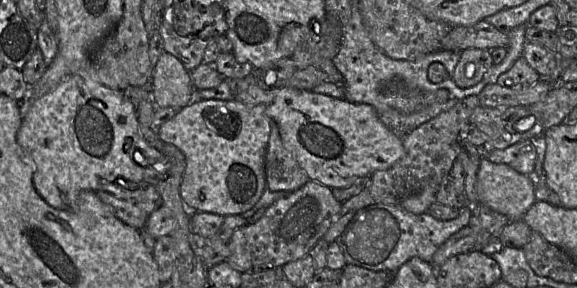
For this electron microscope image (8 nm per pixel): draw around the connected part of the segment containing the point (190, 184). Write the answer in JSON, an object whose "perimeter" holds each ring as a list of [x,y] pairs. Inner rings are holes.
{"perimeter":[[[196,99],[187,106],[176,110],[173,118],[163,123],[157,130],[157,136],[163,142],[176,146],[185,156],[186,166],[181,180],[180,196],[191,212],[209,212],[222,216],[241,215],[251,209],[260,199],[266,187],[265,154],[270,137],[272,120],[266,114],[264,104],[246,104],[238,100],[202,100]]]}

